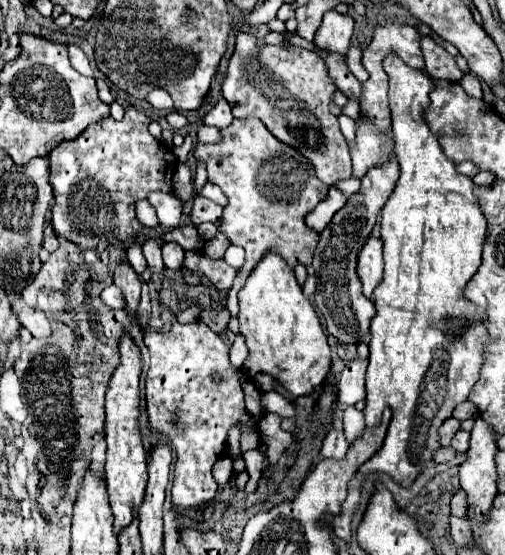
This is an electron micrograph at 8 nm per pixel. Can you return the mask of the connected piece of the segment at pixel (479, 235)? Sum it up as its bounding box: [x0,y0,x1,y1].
[325,55,487,539]

